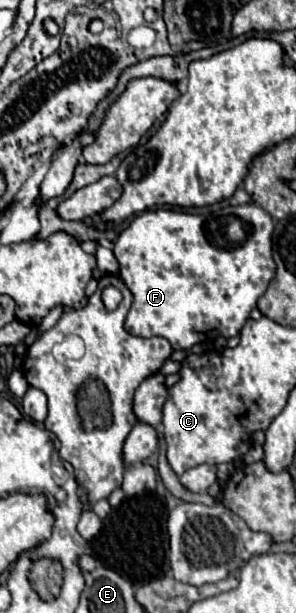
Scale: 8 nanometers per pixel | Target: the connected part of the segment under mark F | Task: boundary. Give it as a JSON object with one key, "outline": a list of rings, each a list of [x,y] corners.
{"outline":[[[257,204],[227,206],[209,216],[173,210],[147,210],[141,216],[135,216],[113,242],[113,252],[121,266],[119,274],[135,298],[125,328],[143,338],[167,338],[173,350],[191,350],[211,336],[239,336],[251,310],[257,306],[259,296],[267,290],[277,272],[271,254],[271,236],[273,220]]]}

